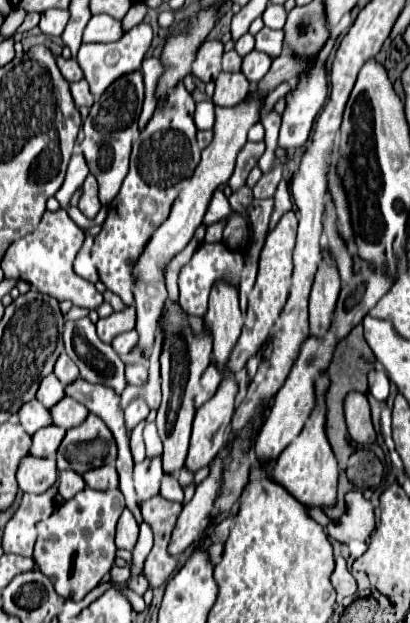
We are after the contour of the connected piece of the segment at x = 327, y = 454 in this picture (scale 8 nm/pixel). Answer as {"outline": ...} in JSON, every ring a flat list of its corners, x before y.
{"outline":[[323,373,319,375,319,381,315,383,317,389,317,407,315,413,311,413,307,425,303,427,303,431,299,433,299,437,295,437,295,441,291,441,291,445,287,445,287,449,279,455,279,459,273,463,271,467,271,477,277,485,285,487,297,501,307,503,307,505,315,505,315,507,331,507,337,501,337,475,339,475,339,467,335,461,335,455,327,443,327,435,325,435,325,401,323,401,323,391,327,391,329,385,329,377]]}

